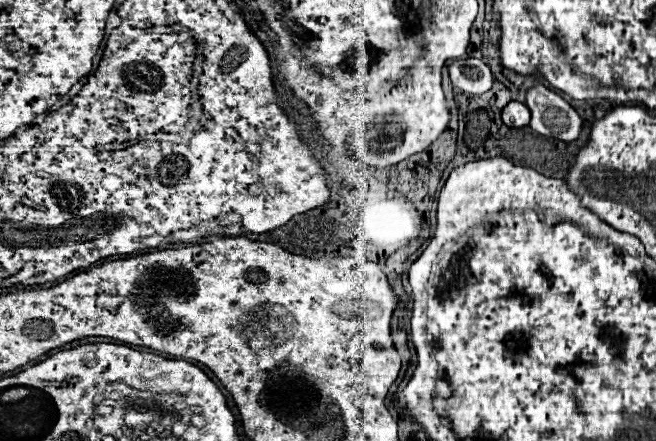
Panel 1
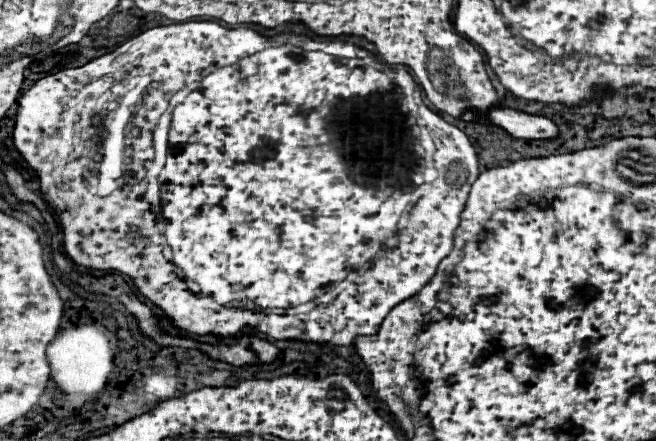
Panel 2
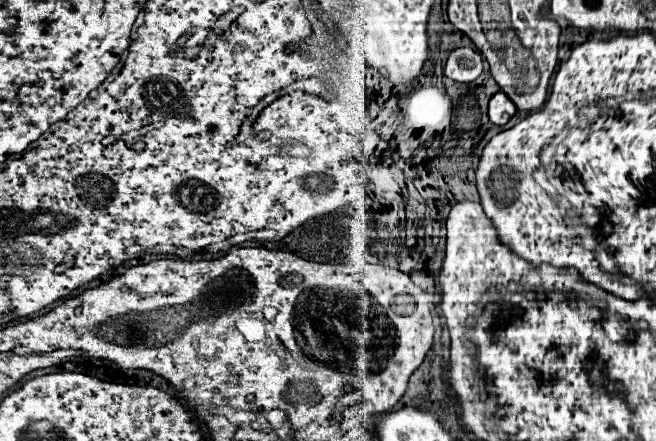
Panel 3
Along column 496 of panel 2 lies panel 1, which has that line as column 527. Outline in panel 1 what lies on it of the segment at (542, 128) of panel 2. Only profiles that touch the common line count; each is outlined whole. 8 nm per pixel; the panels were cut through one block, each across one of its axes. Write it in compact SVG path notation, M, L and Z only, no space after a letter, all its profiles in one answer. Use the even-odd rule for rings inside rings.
M510 102L508 106L502 108L502 122L508 128L524 128L530 122L530 110L526 108L526 104Z

